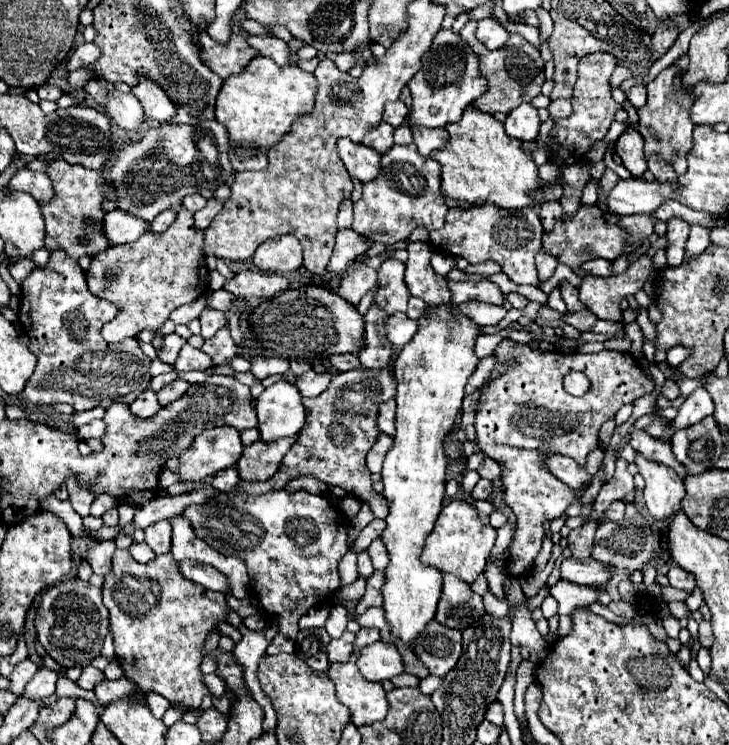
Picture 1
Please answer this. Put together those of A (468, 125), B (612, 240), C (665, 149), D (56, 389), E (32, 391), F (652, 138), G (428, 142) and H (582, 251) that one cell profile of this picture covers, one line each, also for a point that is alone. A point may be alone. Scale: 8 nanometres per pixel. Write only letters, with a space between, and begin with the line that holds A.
A
B H
C F
D E
G

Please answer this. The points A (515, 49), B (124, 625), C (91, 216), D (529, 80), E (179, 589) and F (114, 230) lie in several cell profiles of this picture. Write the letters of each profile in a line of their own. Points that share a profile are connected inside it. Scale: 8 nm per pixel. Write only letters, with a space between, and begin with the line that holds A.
A D
B E
C
F

